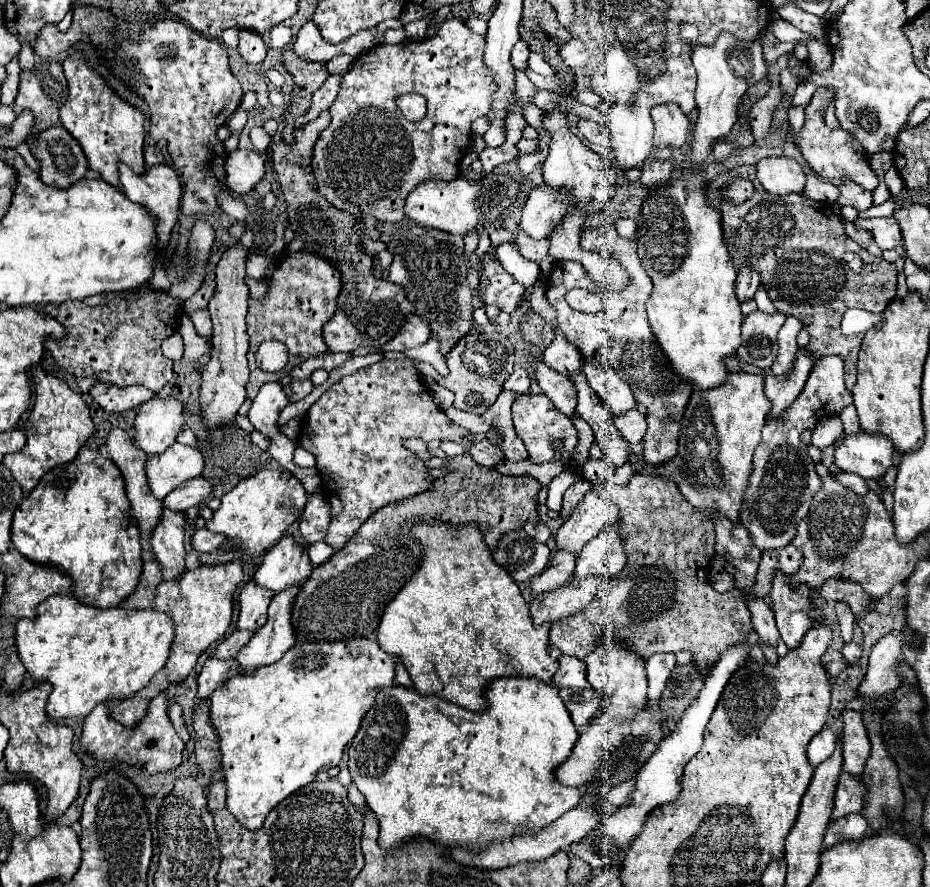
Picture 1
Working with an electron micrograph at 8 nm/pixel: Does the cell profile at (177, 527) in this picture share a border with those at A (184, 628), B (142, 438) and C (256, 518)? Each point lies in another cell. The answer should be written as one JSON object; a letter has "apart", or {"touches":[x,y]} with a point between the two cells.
{"A":{"touches":[162,570]},"B":"apart","C":"apart"}

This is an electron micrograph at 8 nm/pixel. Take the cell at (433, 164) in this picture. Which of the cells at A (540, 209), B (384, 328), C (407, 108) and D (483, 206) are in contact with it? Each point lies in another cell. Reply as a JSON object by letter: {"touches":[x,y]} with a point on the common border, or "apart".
{"A":"apart","B":{"touches":[315,177]},"C":{"touches":[401,109]},"D":{"touches":[424,182]}}

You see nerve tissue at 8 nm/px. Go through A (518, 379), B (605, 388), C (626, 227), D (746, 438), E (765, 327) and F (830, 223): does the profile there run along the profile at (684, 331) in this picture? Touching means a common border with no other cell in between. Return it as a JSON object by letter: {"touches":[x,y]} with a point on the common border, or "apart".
{"A":"apart","B":"apart","C":{"touches":[636,231]},"D":{"touches":[715,387]},"E":{"touches":[740,334]},"F":{"touches":[726,246]}}

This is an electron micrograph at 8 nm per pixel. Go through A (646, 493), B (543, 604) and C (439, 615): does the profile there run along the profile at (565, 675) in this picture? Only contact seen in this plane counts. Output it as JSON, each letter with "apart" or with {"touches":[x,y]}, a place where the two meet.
{"A":{"touches":[573,656]},"B":"apart","C":{"touches":[555,671]}}

